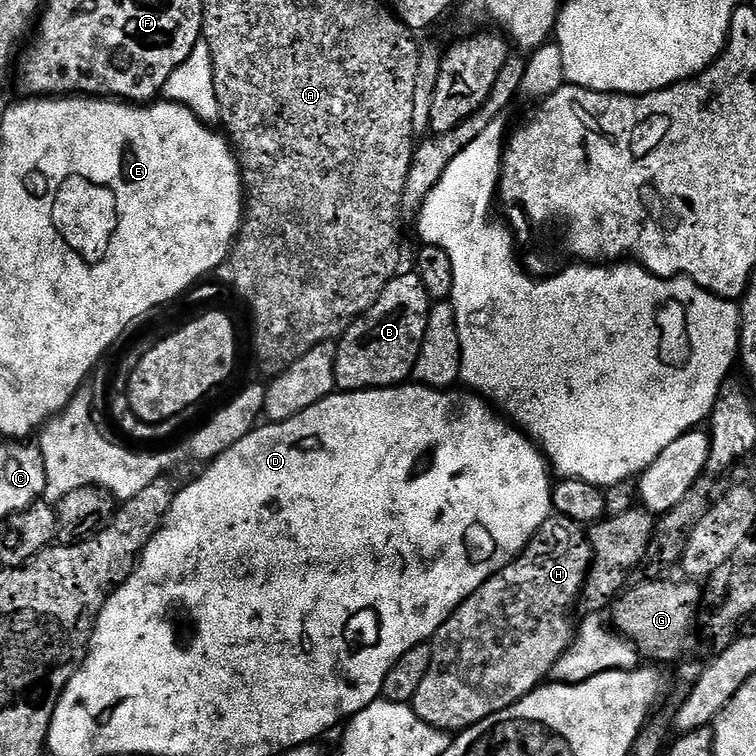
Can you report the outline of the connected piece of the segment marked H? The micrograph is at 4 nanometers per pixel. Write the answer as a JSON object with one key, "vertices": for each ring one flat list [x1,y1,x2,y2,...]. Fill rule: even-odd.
{"vertices":[[555,514,549,516,548,521,532,535,532,541,521,550,519,556,510,561,502,570,495,572,482,586,478,586,478,590,474,590,474,594,470,594,470,598,466,598,461,602,450,614,448,621,432,636,430,641,432,645,430,670,426,670,426,679,422,682,422,686,418,686,418,691,415,692,412,699,411,705,414,714,418,714,418,718,422,718,422,722,426,722,438,730,449,734,459,734,465,728,474,726,510,706,514,706,519,700,531,694,535,688,541,687,551,677,558,658,562,658,562,654,566,654,566,650,572,645,574,639,572,608,574,612,580,599,580,592,584,588,584,583,588,577,588,572,592,568,593,559,592,545,589,544,585,529,581,525,574,523,573,520,565,516]]}

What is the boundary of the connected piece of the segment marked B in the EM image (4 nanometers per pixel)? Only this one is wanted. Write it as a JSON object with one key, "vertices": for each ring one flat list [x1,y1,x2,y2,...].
{"vertices":[[401,271,378,294,374,306,366,310,352,325,344,331,336,344,336,362,334,378,336,387,342,392,369,392,375,388,395,388,405,383,412,376,414,366,418,362,418,350,422,350,422,338,426,338,426,322,428,311,433,301,426,286,422,286,422,278,415,271]]}

